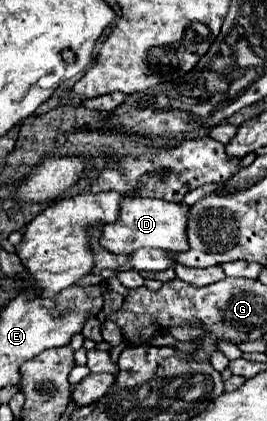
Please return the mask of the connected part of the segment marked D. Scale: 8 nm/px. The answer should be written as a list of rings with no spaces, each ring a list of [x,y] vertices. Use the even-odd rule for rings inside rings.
[[[134,197],[122,203],[122,211],[116,223],[104,225],[102,229],[102,245],[112,253],[132,253],[140,247],[158,247],[172,253],[188,251],[188,235],[184,235],[184,227],[188,225],[190,205],[184,203],[164,203],[164,199],[152,197]]]

